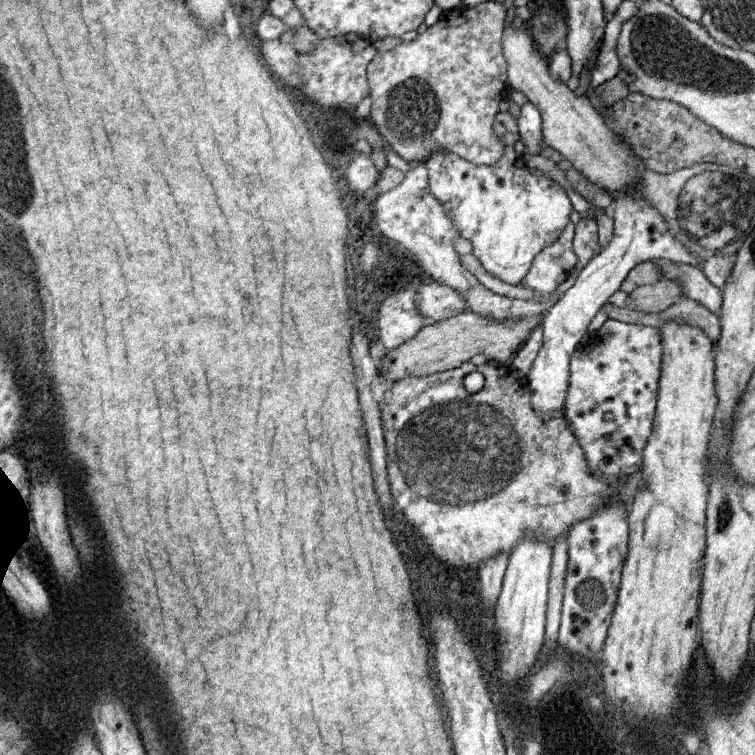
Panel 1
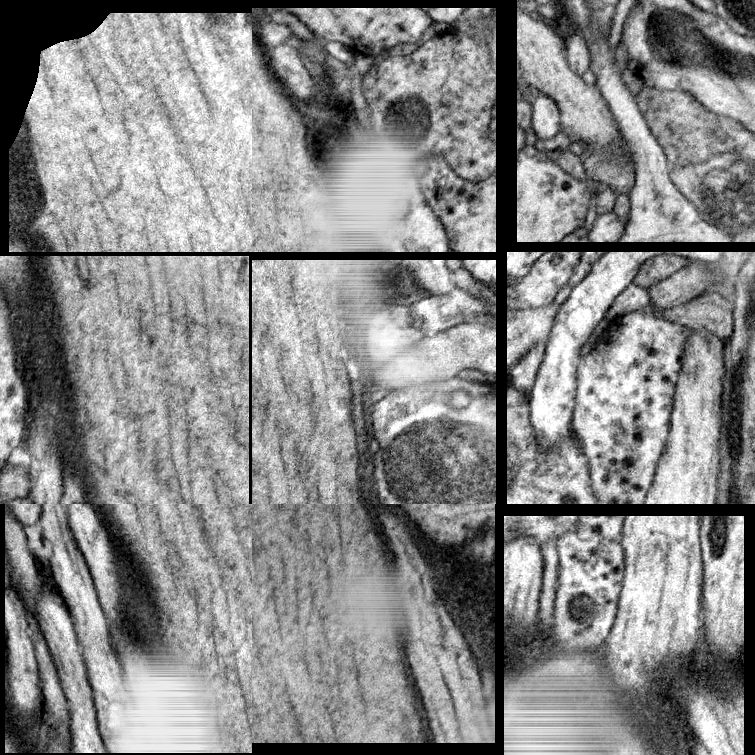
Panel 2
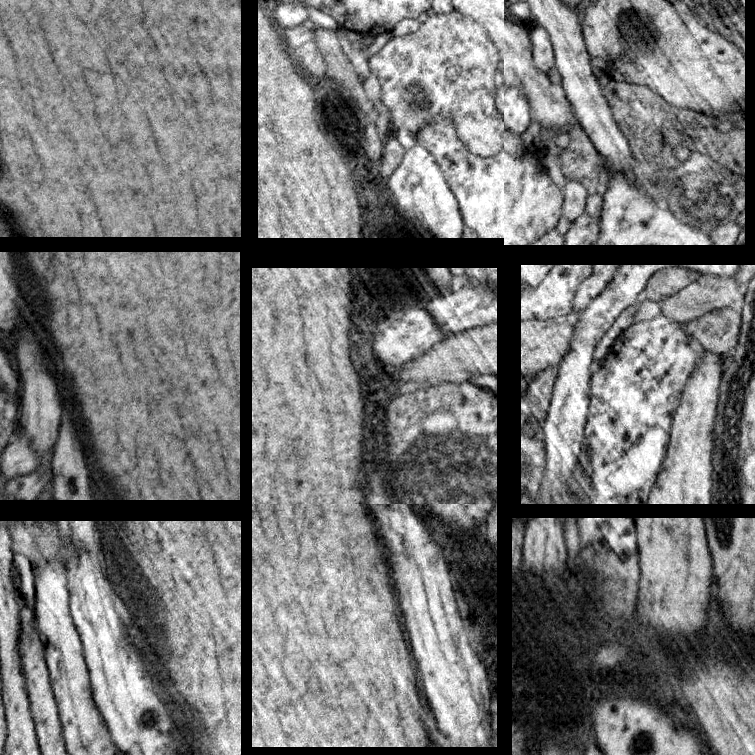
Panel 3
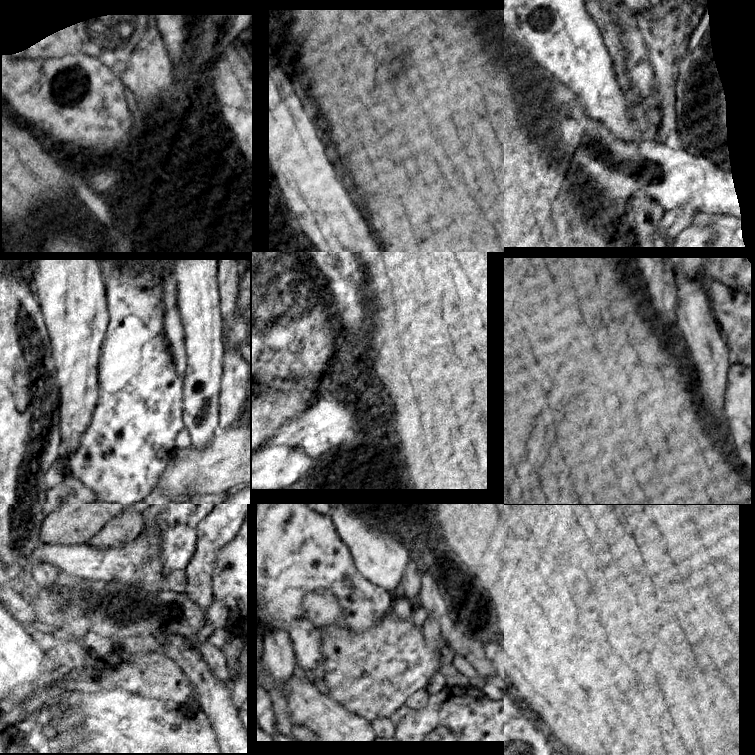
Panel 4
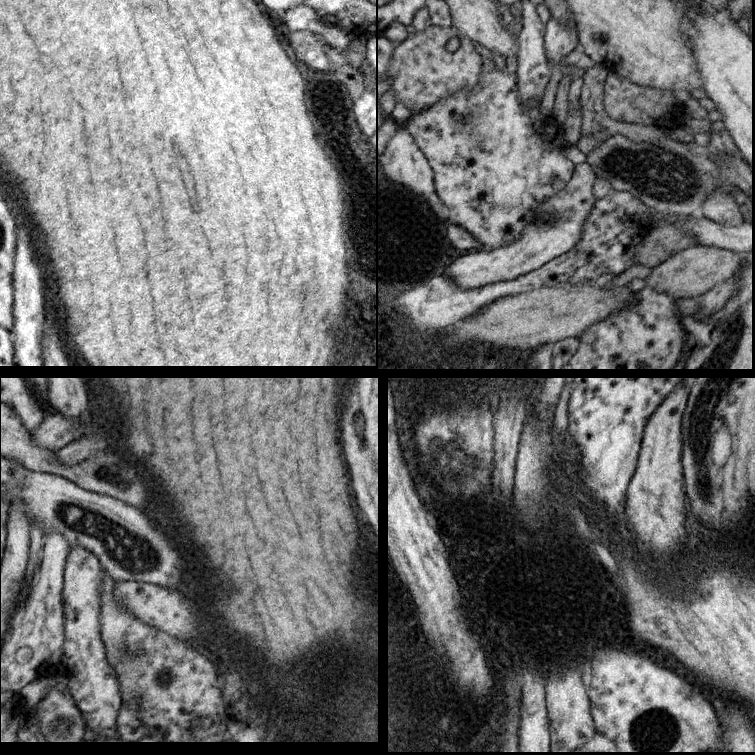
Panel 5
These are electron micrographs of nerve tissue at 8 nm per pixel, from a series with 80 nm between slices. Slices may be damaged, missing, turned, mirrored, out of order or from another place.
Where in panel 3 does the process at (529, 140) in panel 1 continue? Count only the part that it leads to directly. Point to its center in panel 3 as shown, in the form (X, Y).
(515, 111)

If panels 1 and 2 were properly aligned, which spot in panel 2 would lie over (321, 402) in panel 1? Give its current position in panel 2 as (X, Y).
(308, 413)

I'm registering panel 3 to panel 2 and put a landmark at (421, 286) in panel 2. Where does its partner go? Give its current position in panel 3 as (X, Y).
(427, 289)

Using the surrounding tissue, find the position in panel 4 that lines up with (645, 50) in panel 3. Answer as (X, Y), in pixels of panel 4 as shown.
(150, 736)

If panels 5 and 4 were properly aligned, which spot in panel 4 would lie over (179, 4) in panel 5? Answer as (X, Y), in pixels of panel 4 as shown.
(612, 699)

